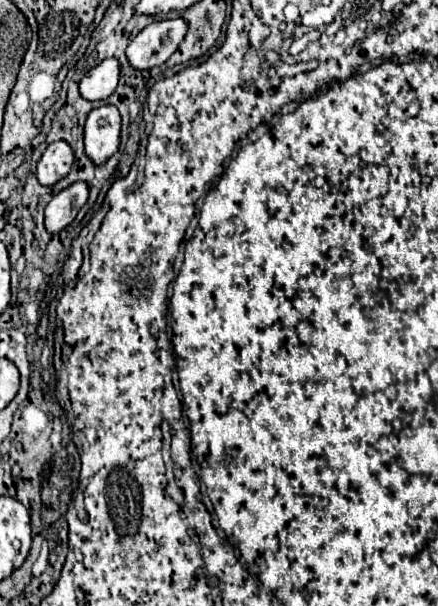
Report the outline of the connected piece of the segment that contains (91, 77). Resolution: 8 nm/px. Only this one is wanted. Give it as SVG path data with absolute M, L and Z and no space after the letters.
M115 57L103 59L99 65L87 71L79 83L79 91L87 101L107 99L119 83L119 61Z

